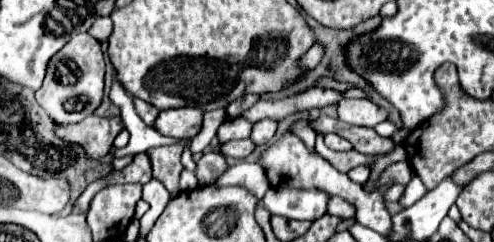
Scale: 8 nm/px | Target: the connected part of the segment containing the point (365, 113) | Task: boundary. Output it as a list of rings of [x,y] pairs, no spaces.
[[[343,98],[337,104],[337,114],[339,120],[353,124],[353,126],[367,126],[373,128],[375,124],[383,122],[387,118],[387,112],[383,108],[377,108],[373,102],[361,98],[361,100],[351,100]]]

